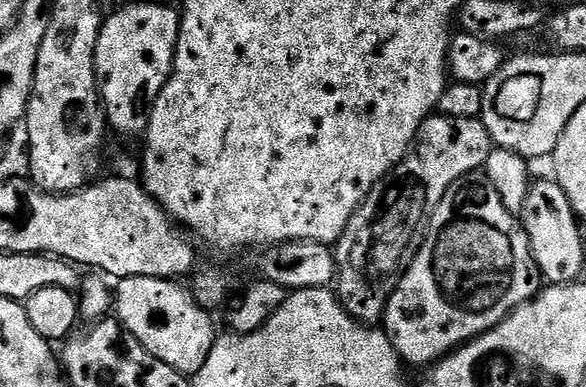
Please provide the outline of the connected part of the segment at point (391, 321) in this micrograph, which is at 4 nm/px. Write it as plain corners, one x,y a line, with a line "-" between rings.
483,171
468,173
462,179
455,181
450,187
450,191
446,191
442,203
438,203
438,207
432,216
428,233
424,237
424,242
414,259
414,263
410,263
406,275
400,281
400,286
396,288
394,295
390,295
388,306
382,318
382,328
387,333
392,346
396,348
396,353
400,357
401,362
408,364
409,361
412,365
431,367
437,361
442,360
442,358
455,353
460,346
468,344
476,337
481,337
486,331
490,331
495,325
505,321
517,307
532,300
540,292
541,288
542,278
540,270
536,267
536,260
532,257
532,248
528,242
528,236
524,234
524,226
518,220
517,214
506,211
506,207
502,207
502,199
498,199
498,191
494,191
487,173

